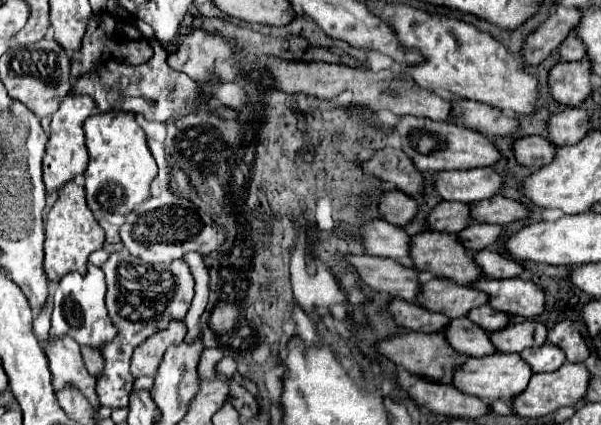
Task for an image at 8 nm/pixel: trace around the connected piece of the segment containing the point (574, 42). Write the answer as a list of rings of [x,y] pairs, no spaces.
[[[569,34],[565,42],[561,42],[557,54],[561,60],[581,60],[585,56],[585,48],[573,34]]]

